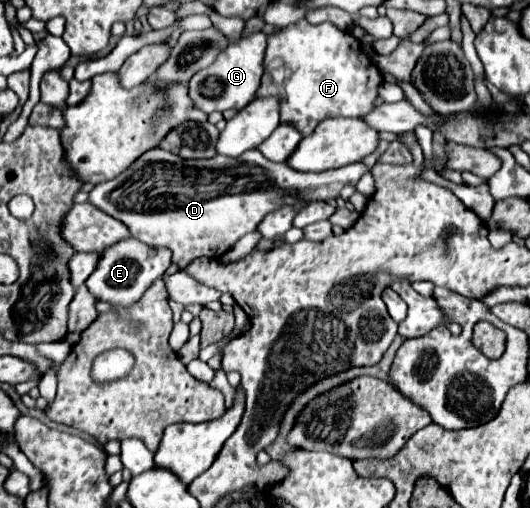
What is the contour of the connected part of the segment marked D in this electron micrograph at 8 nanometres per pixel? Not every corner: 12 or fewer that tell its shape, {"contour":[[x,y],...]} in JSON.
{"contour":[[154,147],[88,201],[184,269],[284,205],[336,199],[364,161],[300,173],[256,149]]}

